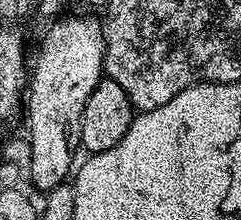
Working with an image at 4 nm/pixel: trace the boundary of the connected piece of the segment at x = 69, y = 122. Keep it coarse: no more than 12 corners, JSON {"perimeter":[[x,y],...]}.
{"perimeter":[[100,20],[52,22],[27,81],[27,173],[66,184],[103,80]]}

